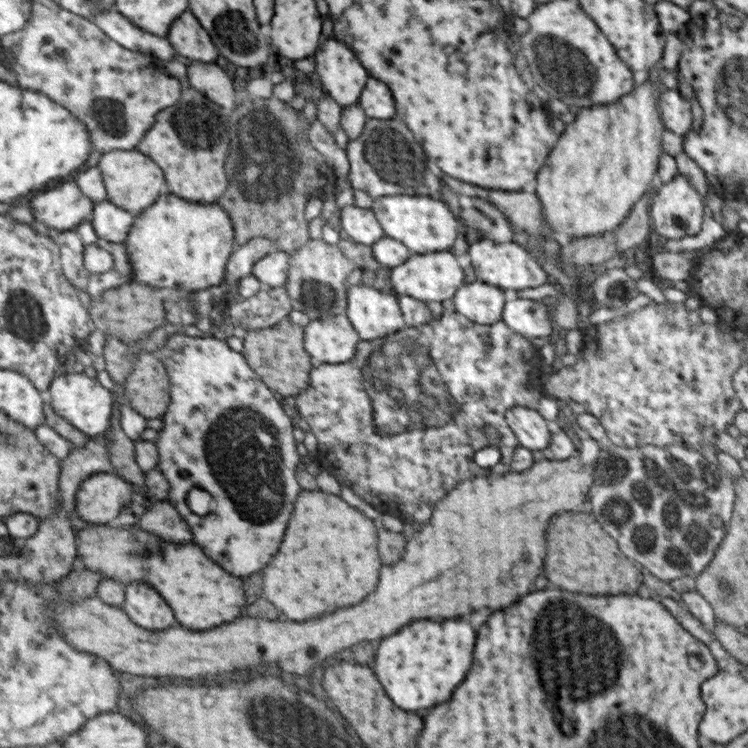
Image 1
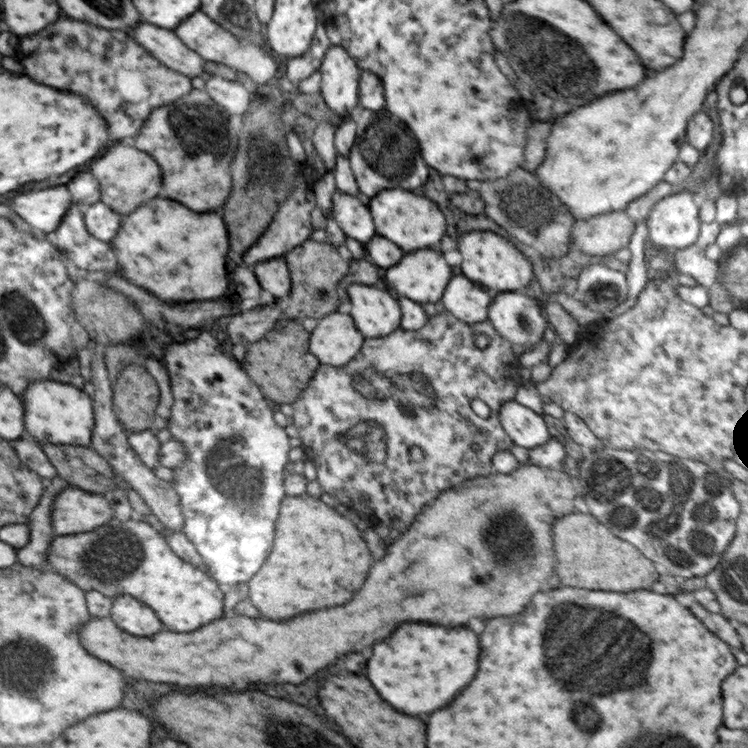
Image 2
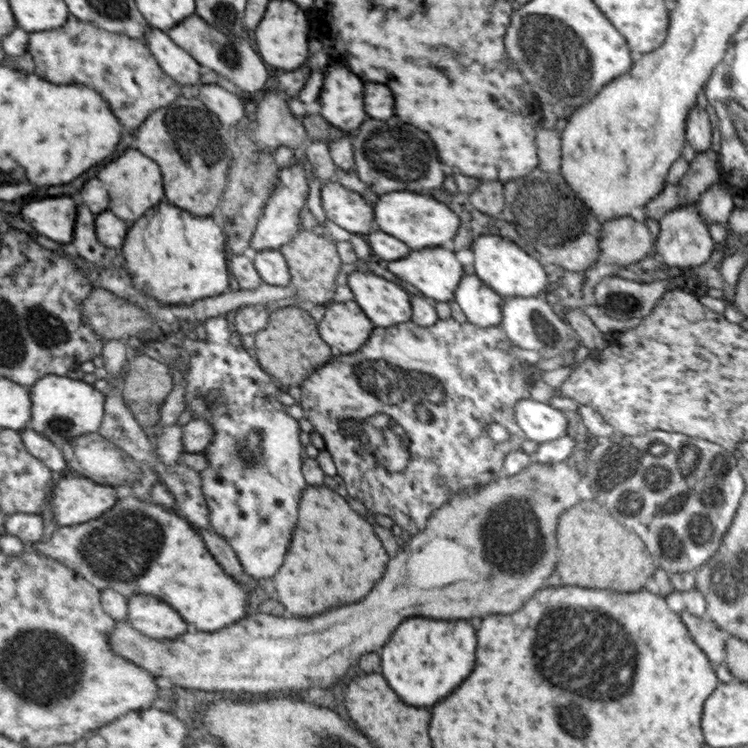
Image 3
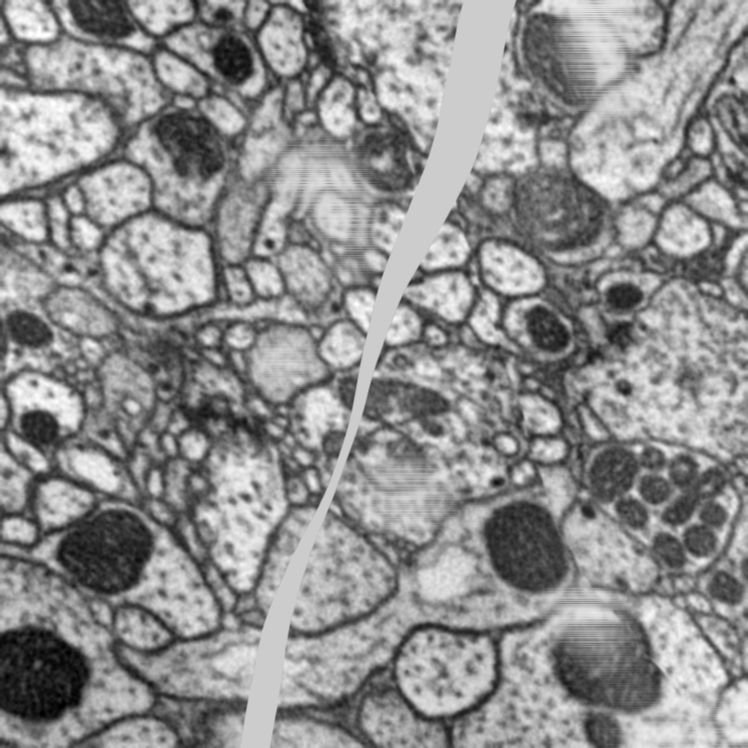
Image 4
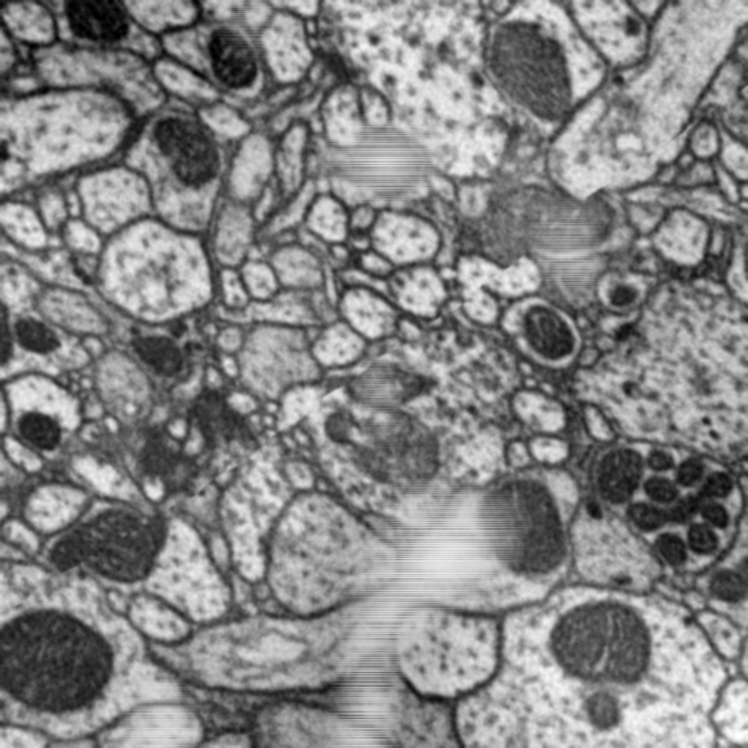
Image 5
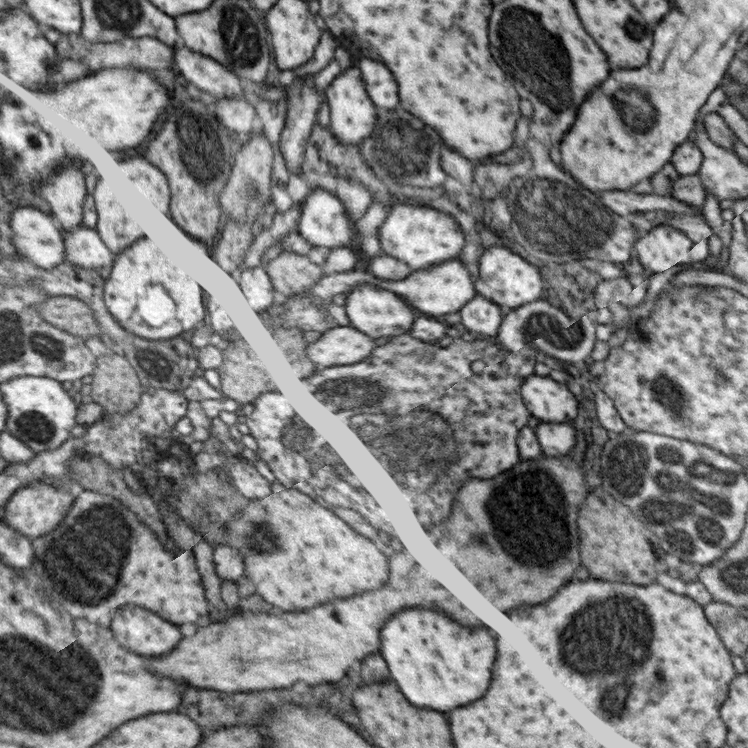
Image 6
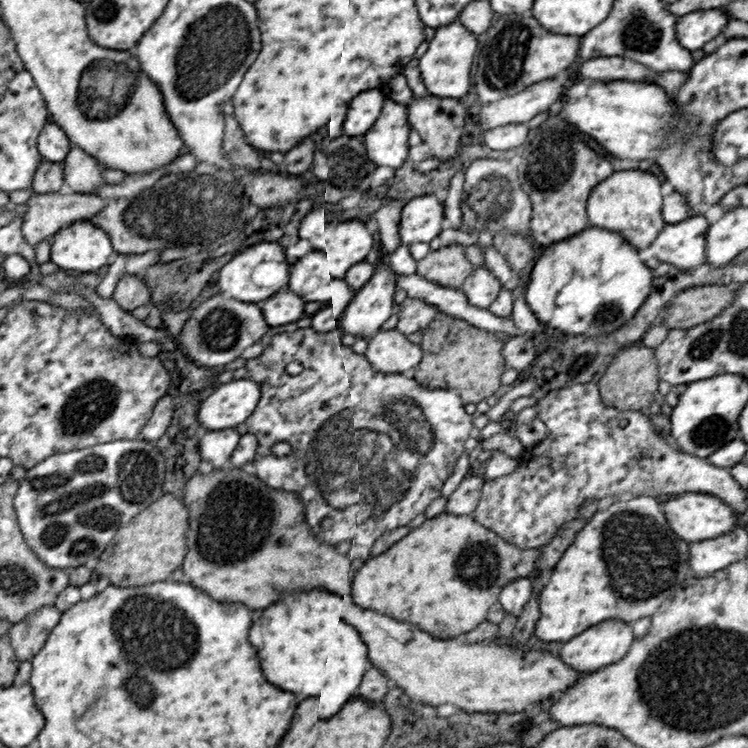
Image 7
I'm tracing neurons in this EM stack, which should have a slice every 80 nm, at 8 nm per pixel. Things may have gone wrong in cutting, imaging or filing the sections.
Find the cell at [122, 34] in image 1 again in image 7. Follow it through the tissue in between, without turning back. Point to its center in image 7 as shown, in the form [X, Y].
[541, 97]

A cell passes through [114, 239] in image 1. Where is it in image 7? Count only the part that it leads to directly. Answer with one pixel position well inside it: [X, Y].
[682, 245]

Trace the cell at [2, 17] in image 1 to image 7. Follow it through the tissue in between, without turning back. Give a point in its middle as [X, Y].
[694, 30]

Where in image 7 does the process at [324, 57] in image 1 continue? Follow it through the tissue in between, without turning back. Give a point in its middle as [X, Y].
[386, 142]

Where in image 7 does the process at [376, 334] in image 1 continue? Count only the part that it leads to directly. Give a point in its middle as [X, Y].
[370, 307]

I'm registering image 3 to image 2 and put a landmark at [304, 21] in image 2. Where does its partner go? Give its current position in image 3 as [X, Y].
[295, 31]

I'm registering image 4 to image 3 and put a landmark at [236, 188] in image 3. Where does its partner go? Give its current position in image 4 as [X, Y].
[231, 195]

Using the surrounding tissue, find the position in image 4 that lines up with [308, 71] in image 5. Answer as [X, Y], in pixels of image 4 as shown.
[306, 68]

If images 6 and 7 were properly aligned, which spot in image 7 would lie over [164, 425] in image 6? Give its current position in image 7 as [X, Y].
[563, 430]

